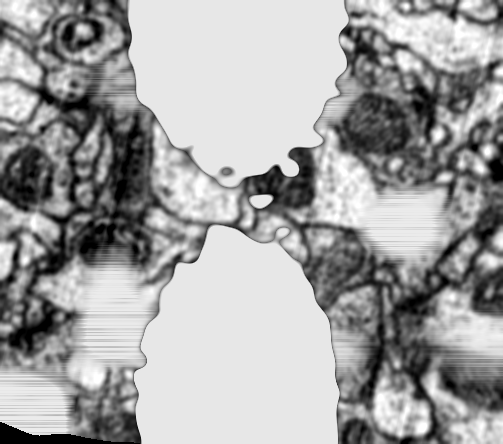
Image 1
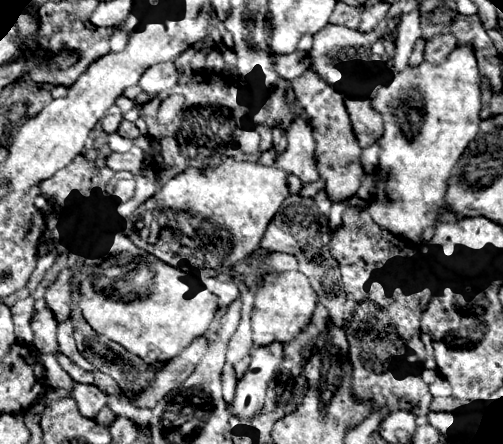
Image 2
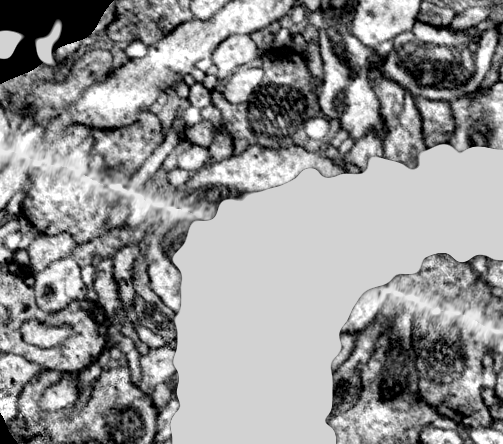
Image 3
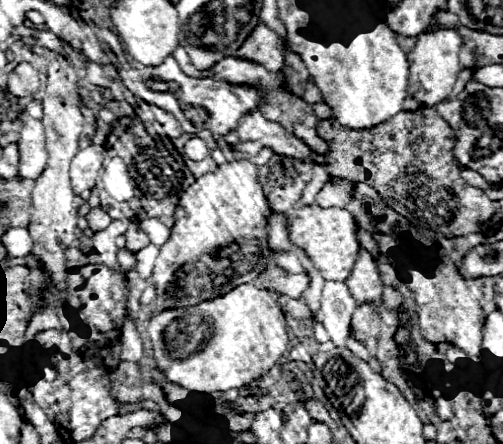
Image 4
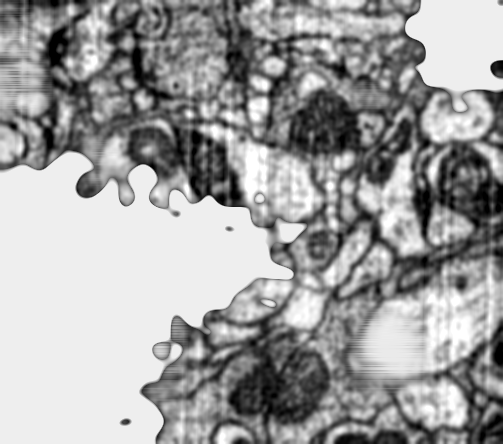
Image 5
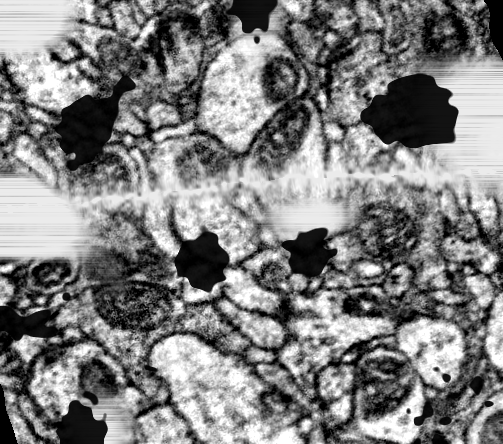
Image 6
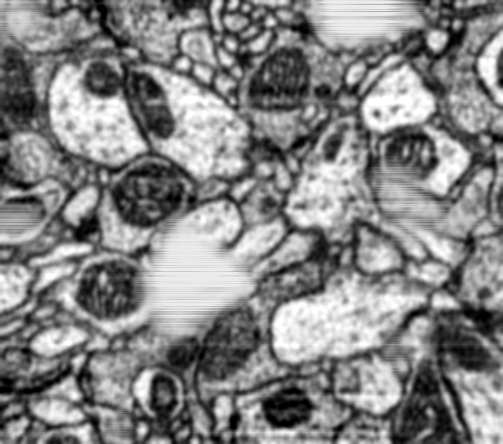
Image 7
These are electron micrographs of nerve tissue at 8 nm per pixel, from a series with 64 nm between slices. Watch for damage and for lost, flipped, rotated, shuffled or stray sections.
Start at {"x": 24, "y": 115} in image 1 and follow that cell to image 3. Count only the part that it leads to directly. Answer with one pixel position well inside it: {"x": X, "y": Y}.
{"x": 63, "y": 396}

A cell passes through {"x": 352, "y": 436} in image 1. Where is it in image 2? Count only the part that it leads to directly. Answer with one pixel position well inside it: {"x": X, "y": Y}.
{"x": 475, "y": 348}

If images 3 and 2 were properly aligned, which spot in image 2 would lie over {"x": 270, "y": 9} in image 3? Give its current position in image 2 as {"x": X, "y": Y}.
{"x": 183, "y": 30}

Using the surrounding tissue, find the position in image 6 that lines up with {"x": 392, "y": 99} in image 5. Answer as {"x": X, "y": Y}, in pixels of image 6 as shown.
{"x": 432, "y": 291}

